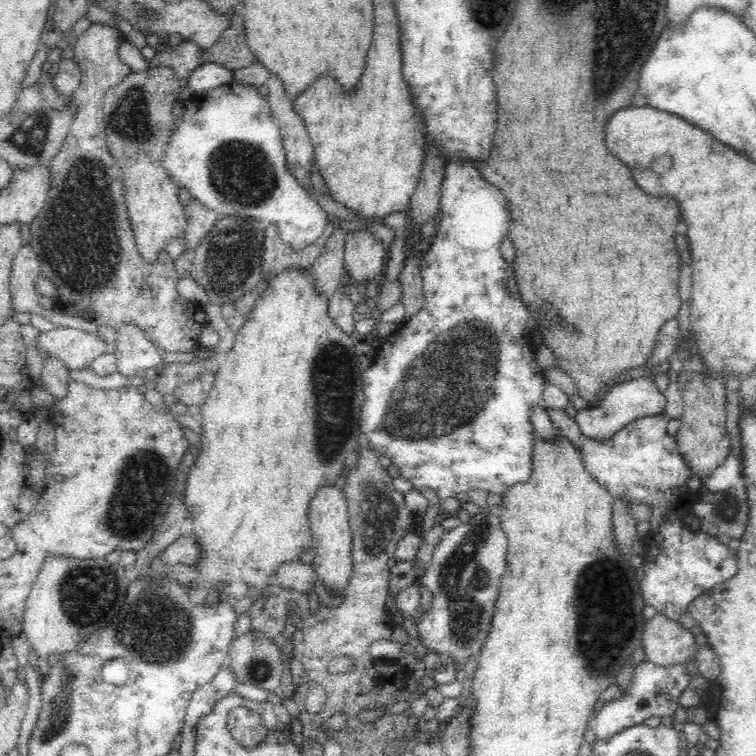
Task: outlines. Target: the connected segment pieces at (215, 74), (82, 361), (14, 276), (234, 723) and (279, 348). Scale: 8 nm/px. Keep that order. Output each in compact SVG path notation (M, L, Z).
M204 62L195 68L188 78L186 88L192 94L202 94L232 82L233 71L215 62Z
M55 325L54 328L48 332L40 332L36 337L36 344L34 346L42 358L54 357L69 370L84 370L91 368L93 360L96 360L101 354L108 352L110 349L102 341L99 334L90 334L89 332L80 329L62 327Z
M29 245L21 246L15 254L11 275L11 309L17 314L42 314L44 309L40 305L40 297L36 292L36 283L41 275L38 257Z
M234 708L227 716L227 723L232 736L247 749L258 747L271 731L263 718L248 708Z
M290 269L284 271L263 290L261 297L255 302L255 307L246 316L246 322L236 333L233 347L225 354L225 362L220 365L215 374L215 381L205 402L198 407L202 417L202 433L200 434L200 454L195 465L190 468L186 478L183 503L186 506L187 518L192 524L184 528L184 533L194 537L198 543L201 556L195 563L198 576L188 585L190 589L207 592L226 591L226 586L236 582L244 582L249 588L253 599L260 598L268 585L275 582L274 578L280 566L290 562L300 562L305 552L312 551L311 532L309 525L309 508L312 498L324 486L336 486L340 476L345 476L344 470L349 468L347 456L360 452L360 420L362 402L365 401L363 391L362 368L356 360L354 339L342 332L336 323L328 316L328 297L322 297L314 291L313 276L310 269Z

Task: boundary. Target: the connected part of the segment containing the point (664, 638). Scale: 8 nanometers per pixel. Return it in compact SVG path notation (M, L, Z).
M658 612L645 623L641 647L644 661L662 667L690 662L698 650L691 631Z

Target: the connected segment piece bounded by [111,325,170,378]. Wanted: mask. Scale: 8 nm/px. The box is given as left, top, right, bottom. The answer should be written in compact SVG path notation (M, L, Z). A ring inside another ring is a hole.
M136 325L118 329L115 339L116 348L111 351L116 355L116 370L126 378L136 376L138 371L170 364L164 361L156 345Z

